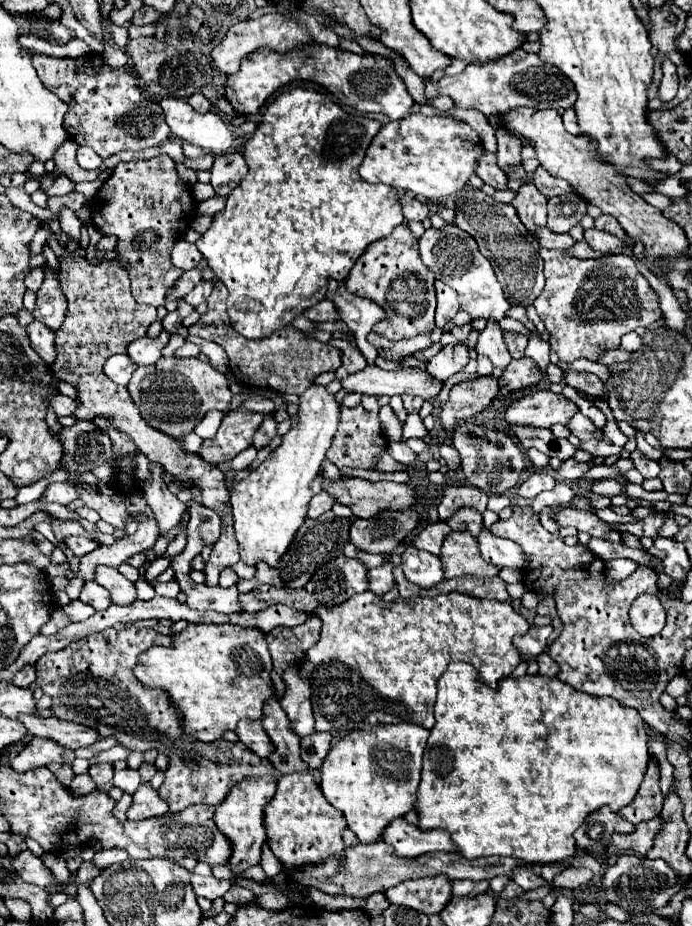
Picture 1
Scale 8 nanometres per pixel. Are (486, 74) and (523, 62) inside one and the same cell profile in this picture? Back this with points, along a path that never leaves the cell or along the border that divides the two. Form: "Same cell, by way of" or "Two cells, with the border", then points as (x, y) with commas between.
Same cell, by way of (503, 69)

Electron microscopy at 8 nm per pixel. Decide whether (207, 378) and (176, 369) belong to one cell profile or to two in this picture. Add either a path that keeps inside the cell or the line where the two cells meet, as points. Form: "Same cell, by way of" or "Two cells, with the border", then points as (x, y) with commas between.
Same cell, by way of (192, 374)

